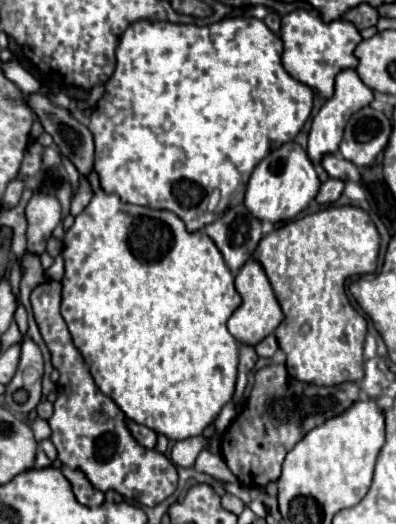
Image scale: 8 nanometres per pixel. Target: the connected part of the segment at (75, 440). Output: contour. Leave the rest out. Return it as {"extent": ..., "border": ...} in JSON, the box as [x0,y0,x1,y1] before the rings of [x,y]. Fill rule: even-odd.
{"extent":[31,280,177,506],"border":[[[45,280],[39,284],[31,292],[31,306],[41,336],[51,352],[53,368],[61,374],[57,382],[59,396],[55,400],[55,412],[49,418],[53,430],[51,442],[59,452],[59,460],[65,466],[81,468],[87,474],[89,482],[101,492],[115,490],[141,506],[157,506],[175,492],[177,470],[163,454],[145,450],[133,440],[131,432],[125,426],[125,414],[109,396],[105,396],[95,386],[87,364],[81,352],[75,348],[67,324],[59,312],[61,284],[55,280]]]}

